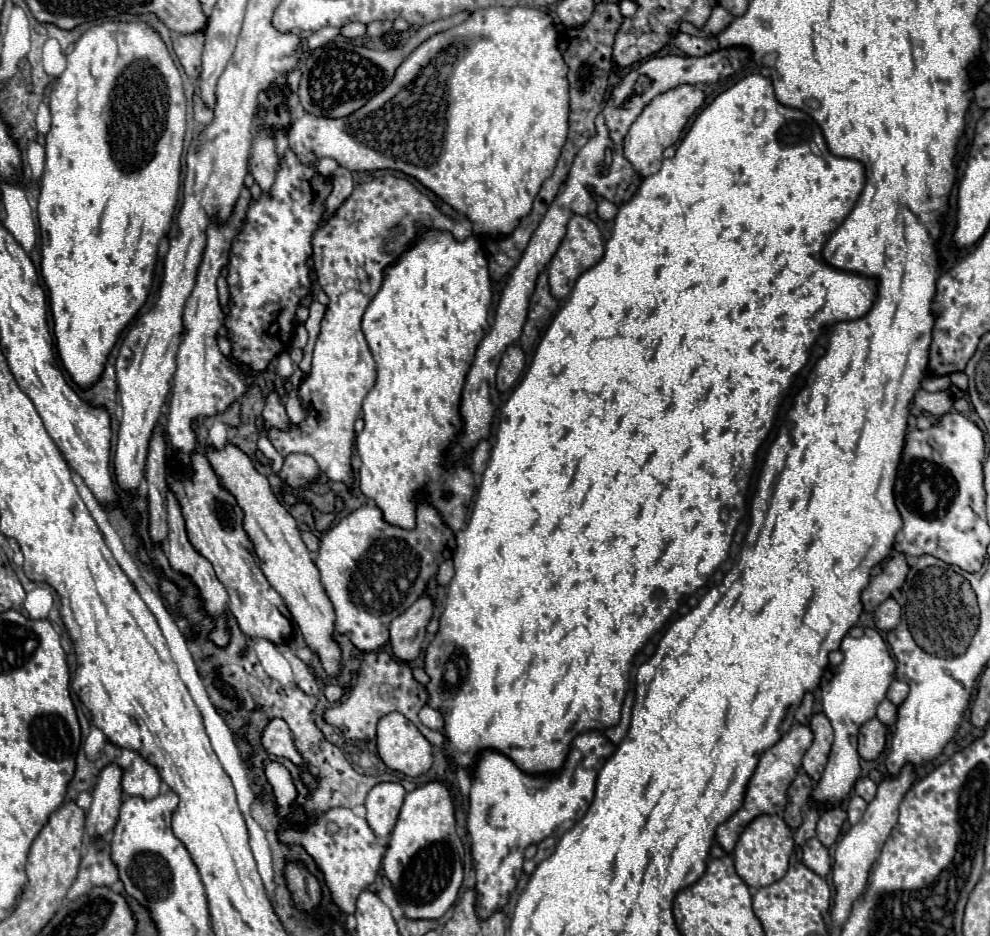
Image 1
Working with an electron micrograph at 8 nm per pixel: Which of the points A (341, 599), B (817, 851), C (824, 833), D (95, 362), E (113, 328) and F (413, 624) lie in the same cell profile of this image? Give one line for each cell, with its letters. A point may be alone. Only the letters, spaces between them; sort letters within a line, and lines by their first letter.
A
B
C
D E
F

